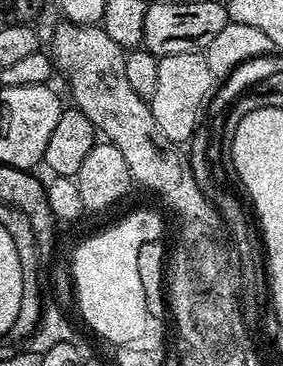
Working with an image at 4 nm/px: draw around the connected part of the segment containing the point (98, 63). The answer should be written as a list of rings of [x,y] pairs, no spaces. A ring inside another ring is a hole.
[[[65,20],[59,21],[58,27],[55,28],[54,34],[48,41],[48,50],[52,55],[53,65],[59,71],[62,69],[62,74],[70,85],[70,94],[74,97],[73,105],[80,112],[84,112],[88,120],[92,120],[95,131],[105,141],[120,149],[121,155],[127,161],[133,181],[138,186],[140,184],[147,186],[150,190],[155,190],[155,195],[169,195],[170,201],[166,203],[166,206],[174,202],[169,208],[171,211],[176,206],[182,206],[186,214],[198,214],[198,218],[210,218],[210,222],[214,222],[215,214],[220,211],[211,204],[210,199],[196,184],[196,176],[192,172],[189,161],[184,157],[183,151],[181,154],[178,151],[181,149],[175,143],[169,142],[164,132],[160,132],[160,128],[156,128],[156,120],[150,111],[149,101],[136,96],[136,91],[128,84],[128,76],[124,76],[124,60],[127,51],[123,50],[120,44],[116,44],[116,40],[112,40],[112,36],[108,36],[108,32],[104,32],[101,25],[81,26]]]

